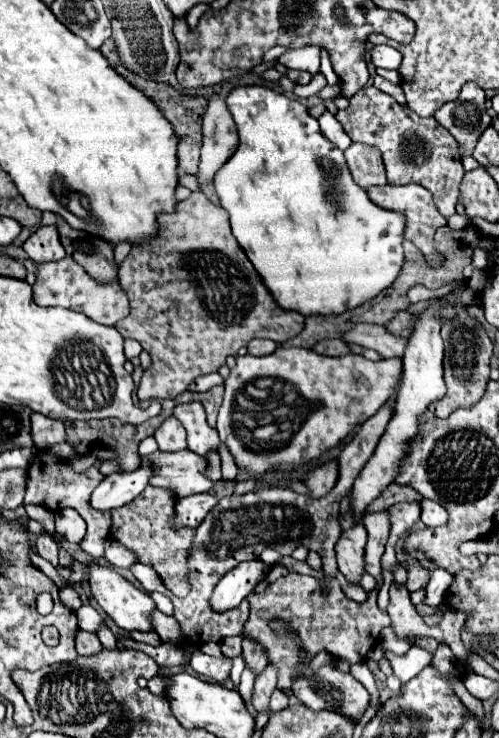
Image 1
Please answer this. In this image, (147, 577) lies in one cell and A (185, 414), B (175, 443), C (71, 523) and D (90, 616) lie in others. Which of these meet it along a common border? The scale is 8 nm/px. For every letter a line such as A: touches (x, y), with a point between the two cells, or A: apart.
A: apart
B: apart
C: apart
D: apart

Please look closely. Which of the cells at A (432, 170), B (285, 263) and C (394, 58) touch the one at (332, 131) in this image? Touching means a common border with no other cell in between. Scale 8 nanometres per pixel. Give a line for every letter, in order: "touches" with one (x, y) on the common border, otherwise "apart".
A: touches (343, 129)
B: touches (328, 137)
C: apart

